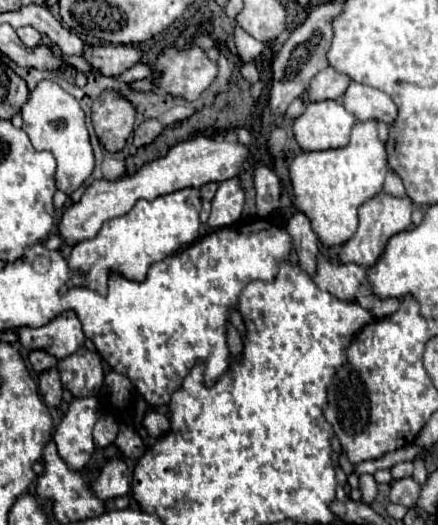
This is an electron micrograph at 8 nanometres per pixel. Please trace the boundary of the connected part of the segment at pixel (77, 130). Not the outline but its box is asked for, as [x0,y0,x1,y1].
[21,80,95,194]

